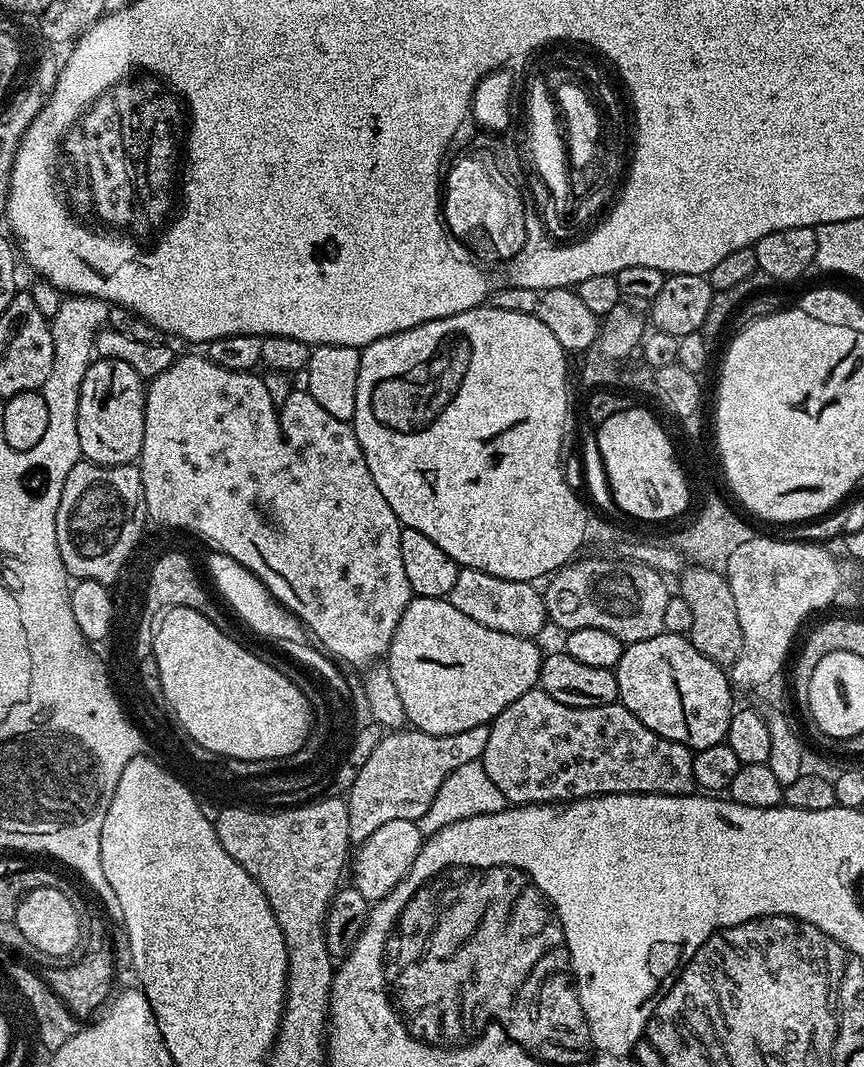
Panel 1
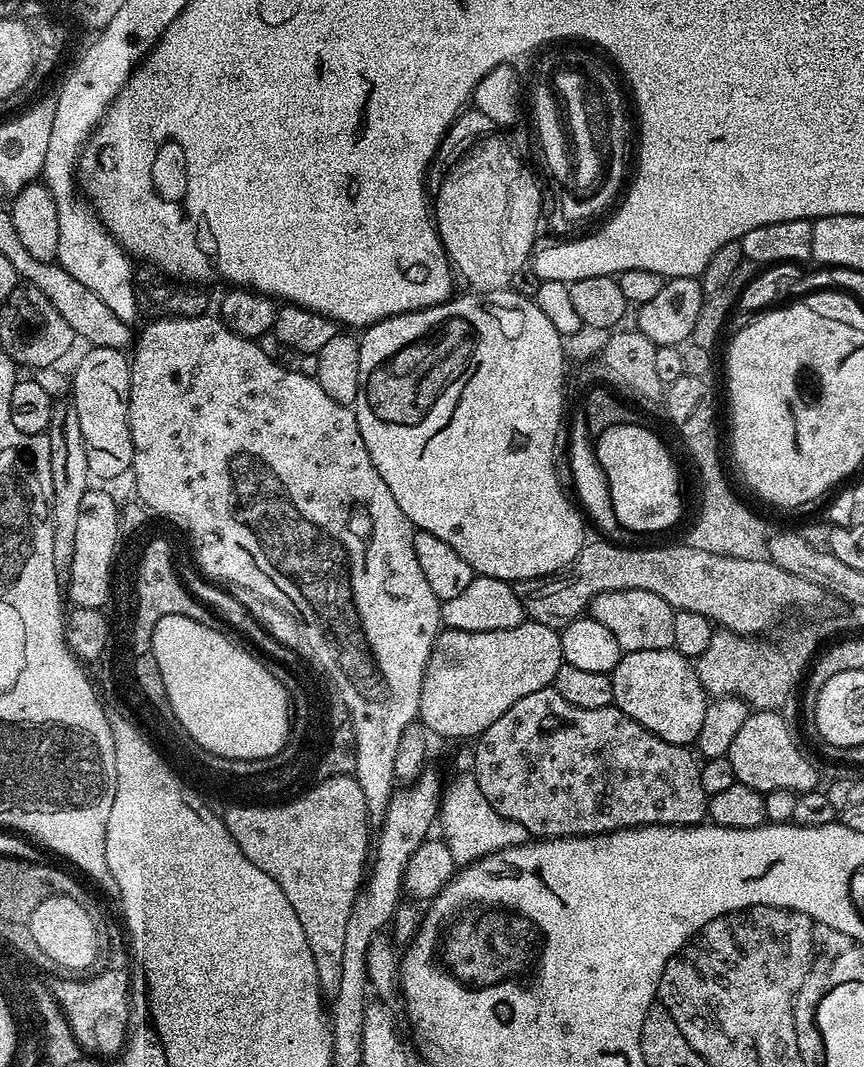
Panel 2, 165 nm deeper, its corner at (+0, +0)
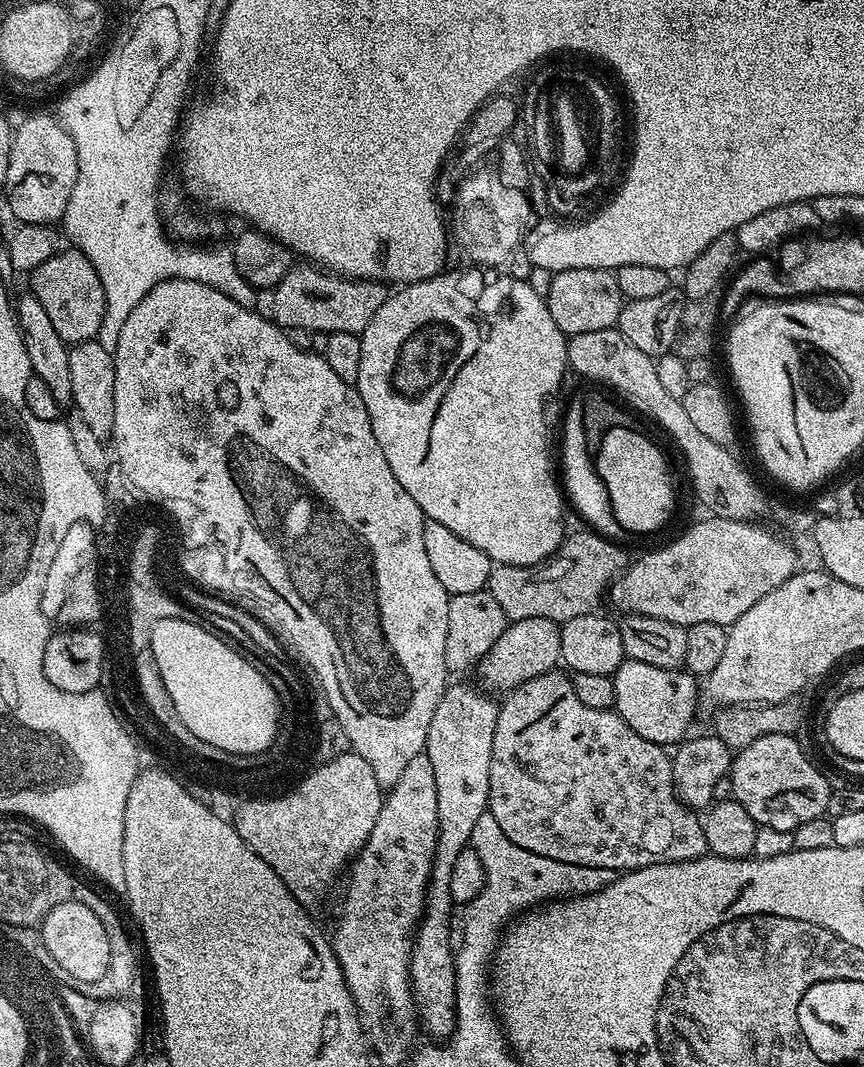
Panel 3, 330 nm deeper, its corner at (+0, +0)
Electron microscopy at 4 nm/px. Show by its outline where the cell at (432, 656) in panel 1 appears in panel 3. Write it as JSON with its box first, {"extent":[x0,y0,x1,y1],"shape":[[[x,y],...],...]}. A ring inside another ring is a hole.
{"extent":[478,618,561,694],"shape":[[[550,618],[514,620],[509,623],[502,638],[498,638],[498,642],[494,642],[491,650],[480,659],[478,671],[480,670],[481,678],[489,684],[489,689],[497,688],[500,694],[507,694],[522,682],[538,678],[538,674],[553,671],[561,663],[561,650],[560,625]]]}

